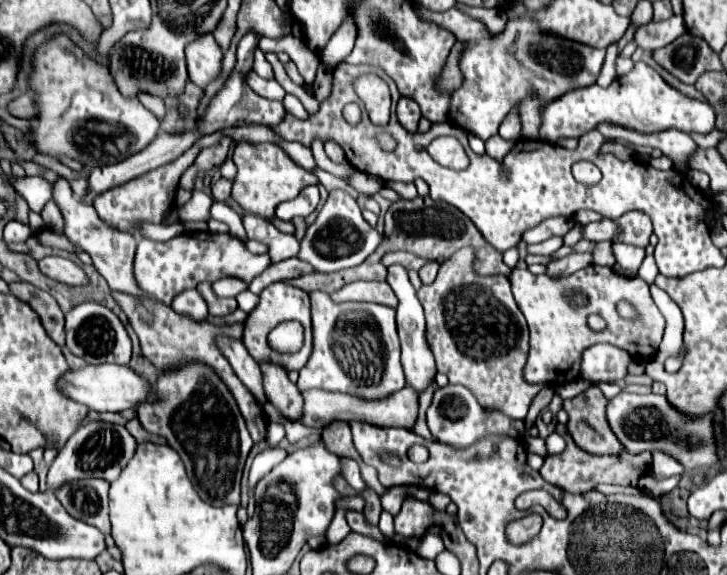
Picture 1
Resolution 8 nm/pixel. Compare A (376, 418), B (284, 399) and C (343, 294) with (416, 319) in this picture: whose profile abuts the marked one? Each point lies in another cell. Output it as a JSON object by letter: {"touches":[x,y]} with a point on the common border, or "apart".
{"A":{"touches":[412,387]},"B":"apart","C":{"touches":[393,292]}}

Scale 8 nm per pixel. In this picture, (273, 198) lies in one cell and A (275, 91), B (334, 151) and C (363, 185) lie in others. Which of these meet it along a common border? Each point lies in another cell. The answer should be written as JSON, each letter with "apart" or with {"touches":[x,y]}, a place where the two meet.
{"A":"apart","B":"apart","C":"apart"}

